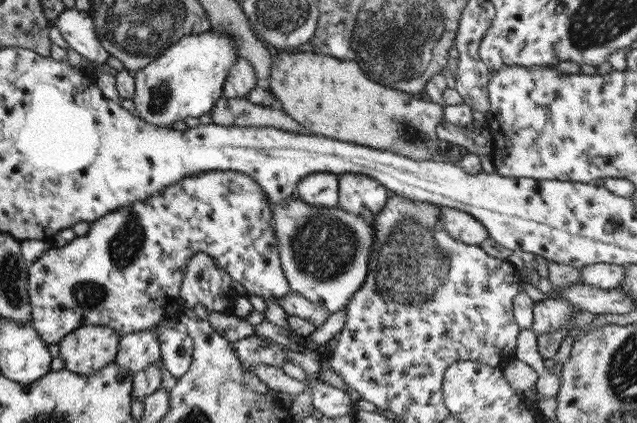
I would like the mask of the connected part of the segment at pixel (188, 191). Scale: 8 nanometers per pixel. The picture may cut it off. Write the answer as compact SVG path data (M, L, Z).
M209 171L193 176L184 176L176 181L174 185L168 186L161 194L149 197L145 202L136 202L125 208L119 208L111 213L99 217L96 221L90 223L89 230L82 237L75 237L69 243L61 247L49 247L37 259L29 264L27 268L27 294L29 299L29 308L31 309L31 319L28 322L33 331L39 335L41 341L45 344L55 343L71 333L74 329L84 325L109 326L120 336L157 327L159 321L163 318L173 318L183 308L180 297L180 285L185 272L185 264L189 257L195 252L205 252L215 260L217 265L227 272L233 281L237 281L244 288L246 294L254 294L261 298L275 299L287 296L290 293L288 281L284 277L281 269L279 251L277 251L277 242L274 241L271 220L271 205L269 205L265 194L260 191L256 181L250 179L243 173L233 171Z

